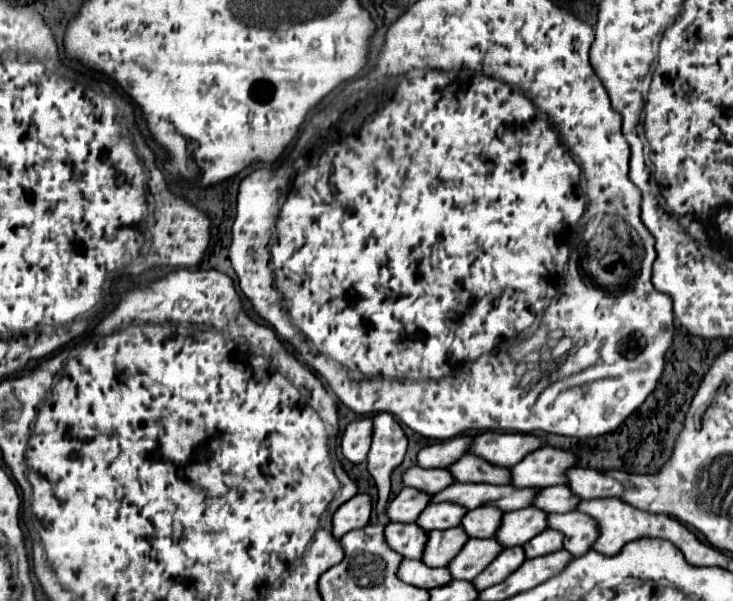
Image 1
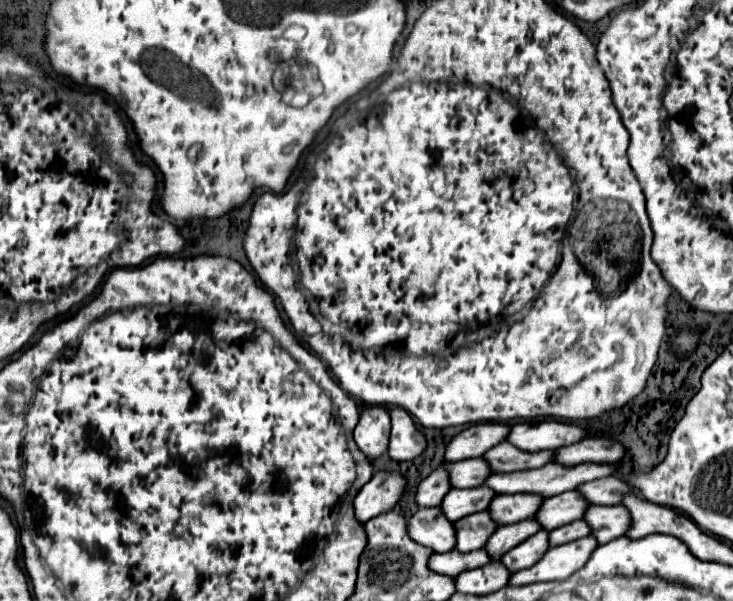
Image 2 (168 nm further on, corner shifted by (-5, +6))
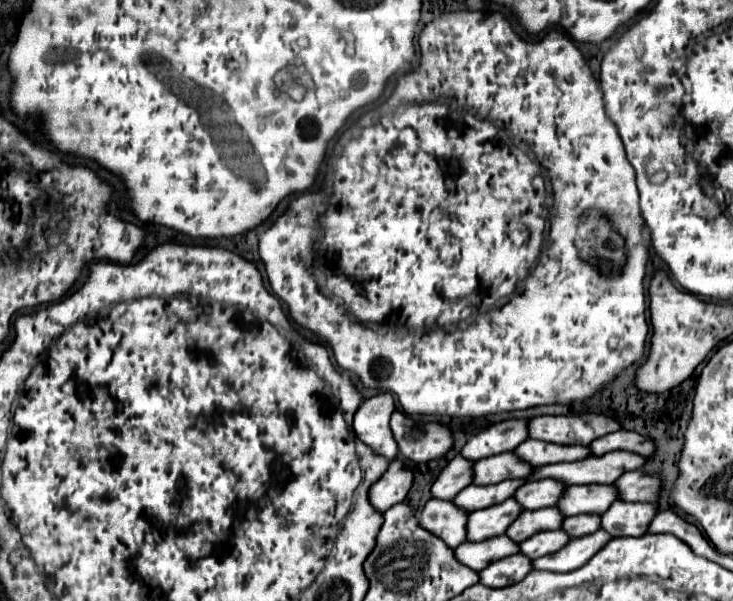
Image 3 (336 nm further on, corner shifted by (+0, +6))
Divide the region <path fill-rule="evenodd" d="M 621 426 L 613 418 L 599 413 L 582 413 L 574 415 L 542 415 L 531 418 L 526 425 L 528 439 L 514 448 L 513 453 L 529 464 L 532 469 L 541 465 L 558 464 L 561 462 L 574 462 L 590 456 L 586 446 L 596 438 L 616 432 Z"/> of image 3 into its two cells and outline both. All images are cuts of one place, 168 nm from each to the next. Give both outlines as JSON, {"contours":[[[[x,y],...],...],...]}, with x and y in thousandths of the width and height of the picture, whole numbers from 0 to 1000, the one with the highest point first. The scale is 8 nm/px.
{"contours":[[[[817,687],[739,691],[718,707],[720,730],[760,740],[802,742],[813,729],[840,719],[847,709],[836,696]]],[[[729,730],[712,734],[698,750],[708,765],[712,765],[712,770],[722,772],[726,780],[738,774],[783,769],[805,759],[805,750],[799,747],[799,742],[767,742]]]]}

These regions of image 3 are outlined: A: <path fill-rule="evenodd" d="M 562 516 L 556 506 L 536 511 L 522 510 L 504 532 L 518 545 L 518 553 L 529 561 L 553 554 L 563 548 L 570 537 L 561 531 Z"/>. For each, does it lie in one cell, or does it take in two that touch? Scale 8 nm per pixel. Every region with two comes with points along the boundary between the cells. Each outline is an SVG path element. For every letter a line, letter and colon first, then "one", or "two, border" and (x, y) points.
A: two, border (559, 529), (539, 531), (518, 545)

